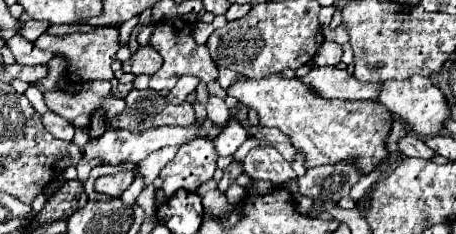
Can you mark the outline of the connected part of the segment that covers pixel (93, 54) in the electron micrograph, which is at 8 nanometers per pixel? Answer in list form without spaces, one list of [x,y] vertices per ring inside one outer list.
[[[103,26],[103,28],[97,28],[89,34],[73,32],[73,34],[65,34],[65,36],[51,36],[51,34],[43,32],[35,40],[35,46],[41,50],[53,52],[53,56],[65,58],[67,66],[69,66],[67,76],[71,82],[85,84],[85,82],[93,82],[93,80],[111,80],[113,78],[111,64],[115,62],[115,54],[119,50],[119,28]]]

